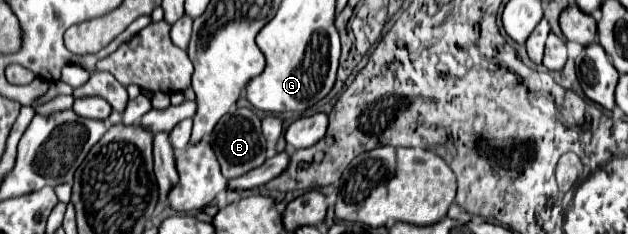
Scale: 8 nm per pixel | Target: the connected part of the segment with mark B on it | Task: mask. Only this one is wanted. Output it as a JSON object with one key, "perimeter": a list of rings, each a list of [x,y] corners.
{"perimeter":[[[231,109],[221,121],[217,123],[217,129],[213,129],[209,139],[217,161],[221,163],[221,171],[227,179],[241,177],[249,173],[251,169],[265,163],[265,139],[261,135],[261,119],[251,109]]]}

